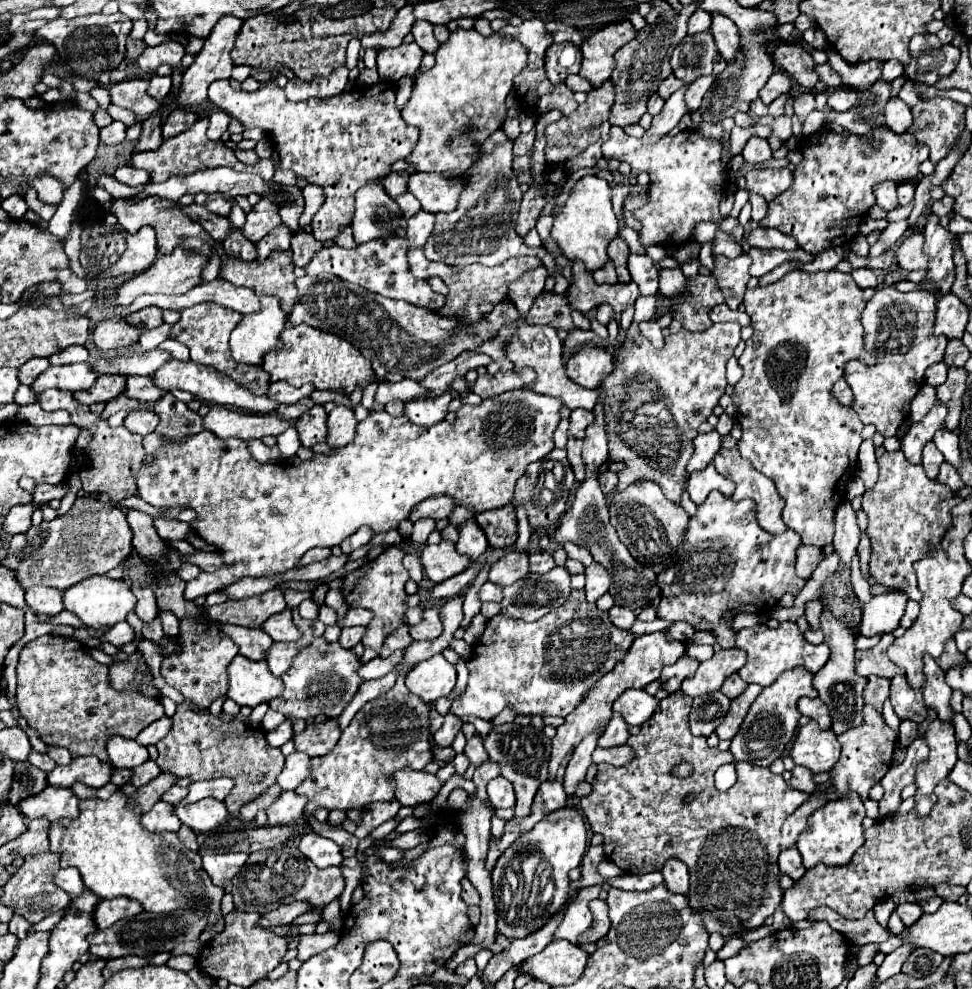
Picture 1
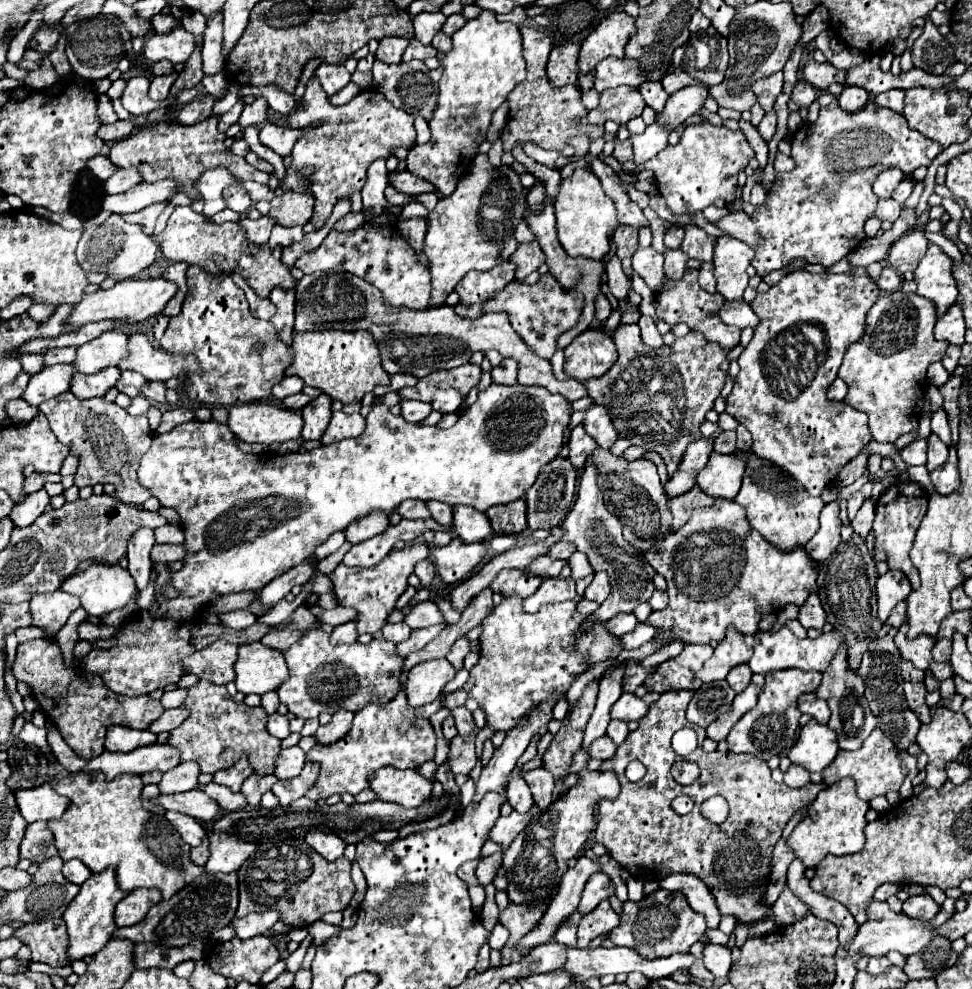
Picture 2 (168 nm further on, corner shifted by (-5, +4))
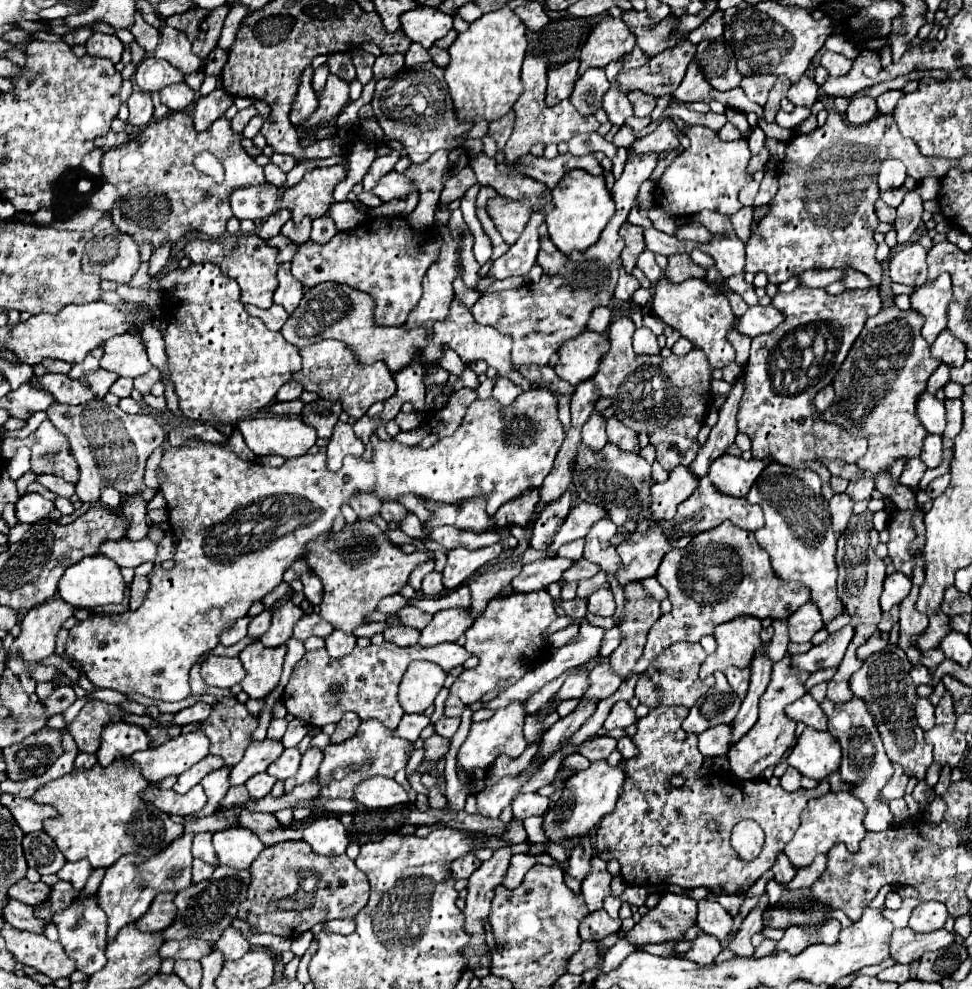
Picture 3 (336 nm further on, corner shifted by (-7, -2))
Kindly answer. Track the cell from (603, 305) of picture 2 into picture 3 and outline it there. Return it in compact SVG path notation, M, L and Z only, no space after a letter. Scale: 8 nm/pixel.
M594 308L588 324L586 324L586 330L592 330L592 332L598 332L598 334L604 334L610 326L610 318L612 318L612 312L610 308Z

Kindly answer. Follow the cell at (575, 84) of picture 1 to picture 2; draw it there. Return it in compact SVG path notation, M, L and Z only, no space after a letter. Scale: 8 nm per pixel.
M602 60L596 66L596 78L594 78L594 88L602 92L604 88L618 88L622 84L638 88L646 78L640 74L640 66L636 60Z

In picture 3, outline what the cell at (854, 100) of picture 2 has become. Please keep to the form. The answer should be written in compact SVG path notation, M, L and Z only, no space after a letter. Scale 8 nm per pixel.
M860 96L860 98L854 98L854 100L848 104L848 110L846 110L844 118L846 118L848 124L860 126L860 124L870 122L876 114L878 114L876 100L870 98L870 96Z

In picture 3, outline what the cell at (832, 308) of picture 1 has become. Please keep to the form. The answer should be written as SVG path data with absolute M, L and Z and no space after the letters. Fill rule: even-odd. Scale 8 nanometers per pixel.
M796 288L790 294L778 292L772 298L772 306L778 308L786 320L768 334L760 334L752 338L750 360L744 368L746 372L746 392L742 396L740 412L738 412L738 430L744 432L752 440L752 454L754 458L774 458L774 462L792 466L792 468L806 468L810 462L826 462L826 460L844 460L856 462L866 454L868 442L866 438L852 438L842 426L828 424L818 418L814 410L814 396L820 388L832 382L838 368L842 366L850 346L858 338L864 328L864 322L878 314L882 308L882 300L876 288L868 290L844 290L838 296L828 296L824 290L812 288ZM802 330L810 338L810 346L806 350L798 348L796 332Z

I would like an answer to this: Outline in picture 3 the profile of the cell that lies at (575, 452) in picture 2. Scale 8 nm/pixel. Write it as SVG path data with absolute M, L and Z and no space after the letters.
M594 412L590 420L582 428L582 442L590 446L592 450L602 450L604 444L608 442L606 436L606 418L600 416L600 412Z

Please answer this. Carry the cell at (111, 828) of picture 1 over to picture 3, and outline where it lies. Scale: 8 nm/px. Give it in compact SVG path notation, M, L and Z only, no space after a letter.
M118 758L110 766L92 766L90 770L72 770L52 780L32 794L34 802L50 804L58 810L56 818L44 822L44 832L52 836L66 860L86 858L92 868L108 868L124 854L152 856L176 840L184 824L176 824L162 810L142 800L148 782L138 766L130 766L126 758Z

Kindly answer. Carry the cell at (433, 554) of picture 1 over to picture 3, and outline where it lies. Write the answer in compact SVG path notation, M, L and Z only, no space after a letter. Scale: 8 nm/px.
M492 544L488 548L480 550L466 550L466 548L454 548L448 552L448 562L442 572L442 582L444 588L454 590L458 588L464 580L468 580L476 570L480 570L486 564L492 564L500 558L502 554L500 544Z

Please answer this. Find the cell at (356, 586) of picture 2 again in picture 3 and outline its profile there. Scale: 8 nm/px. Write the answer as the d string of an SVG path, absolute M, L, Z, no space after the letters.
M374 522L346 524L342 532L330 532L326 538L316 538L306 546L306 564L322 580L322 602L320 616L348 634L362 626L362 620L376 610L384 596L400 592L408 582L410 572L430 558L428 550L416 550L412 554L402 552L400 546L392 544L390 538Z

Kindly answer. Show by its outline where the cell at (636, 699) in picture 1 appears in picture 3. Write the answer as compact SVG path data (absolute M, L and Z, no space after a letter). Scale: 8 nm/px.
M616 702L604 722L604 730L614 730L614 728L626 728L630 724L636 724L636 714L628 706L628 702Z

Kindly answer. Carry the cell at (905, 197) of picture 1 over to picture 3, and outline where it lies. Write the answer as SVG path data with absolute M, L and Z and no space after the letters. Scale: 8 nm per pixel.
M898 188L898 190L886 190L886 192L880 192L880 198L882 198L886 204L890 204L890 206L896 208L896 206L900 206L904 194L906 194L906 190L904 190L904 188Z

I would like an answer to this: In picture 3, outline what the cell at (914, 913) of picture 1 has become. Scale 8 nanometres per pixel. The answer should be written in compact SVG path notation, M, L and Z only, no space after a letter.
M920 902L916 910L910 916L908 926L914 932L934 932L944 928L944 922L948 920L948 908L942 902Z

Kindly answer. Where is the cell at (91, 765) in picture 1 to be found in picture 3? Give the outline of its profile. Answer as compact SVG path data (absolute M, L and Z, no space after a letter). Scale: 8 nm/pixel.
M200 730L190 734L180 734L178 738L162 744L154 750L134 752L132 762L140 764L142 774L148 782L160 782L166 776L182 774L196 762L206 758L210 752L210 740Z

